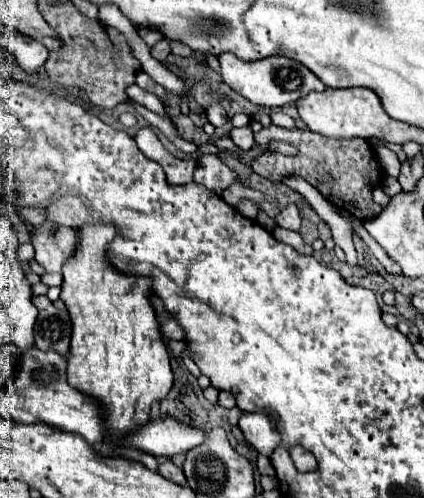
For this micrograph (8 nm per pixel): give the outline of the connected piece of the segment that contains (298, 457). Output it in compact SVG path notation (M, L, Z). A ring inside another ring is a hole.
M301 446L289 448L292 460L300 472L315 471L317 469L317 461L315 457Z

